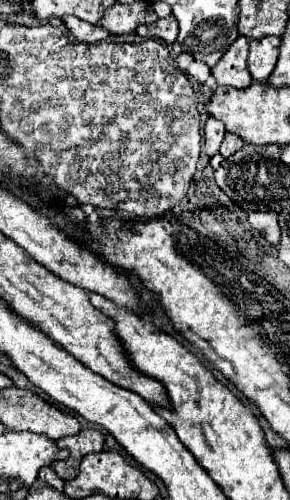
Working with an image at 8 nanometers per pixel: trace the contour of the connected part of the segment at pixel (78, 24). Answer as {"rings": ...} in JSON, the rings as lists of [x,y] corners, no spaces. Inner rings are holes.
{"rings":[[[65,17],[63,21],[65,21],[67,29],[71,31],[71,37],[75,37],[81,43],[99,43],[109,37],[109,33],[99,23],[93,25],[93,23],[75,19],[75,17]]]}

